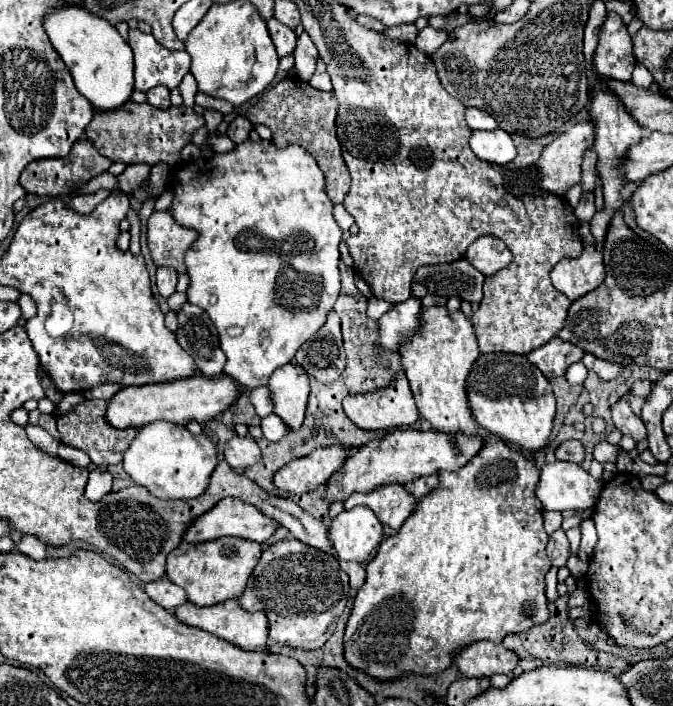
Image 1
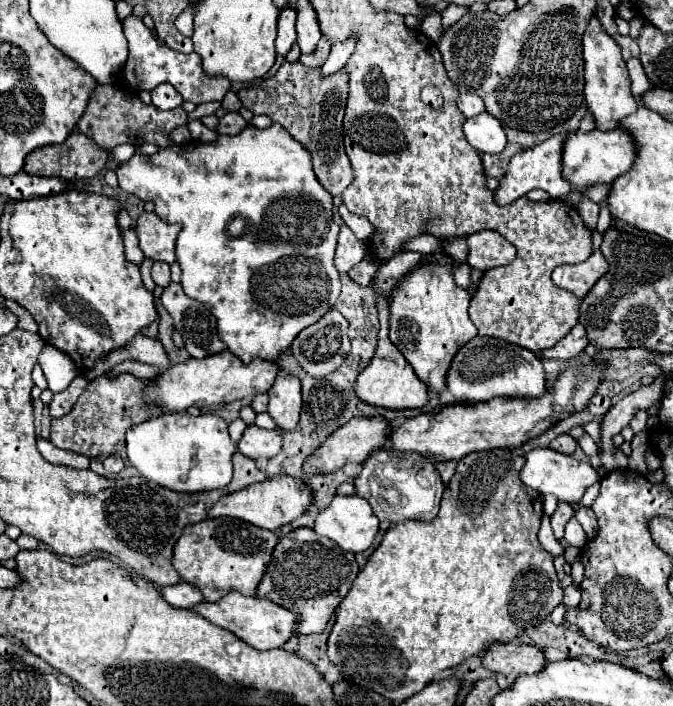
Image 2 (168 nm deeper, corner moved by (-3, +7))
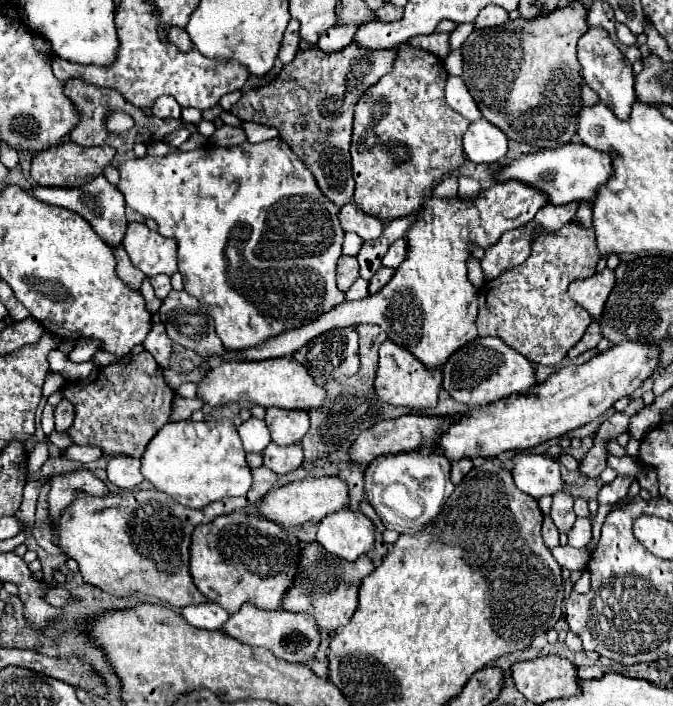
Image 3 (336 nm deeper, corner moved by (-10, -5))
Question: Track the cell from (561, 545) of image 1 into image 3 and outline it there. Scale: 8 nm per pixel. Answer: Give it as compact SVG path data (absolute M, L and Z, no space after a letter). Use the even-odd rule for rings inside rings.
M558 492L558 496L554 496L554 500L552 500L550 518L554 520L554 524L560 532L568 532L568 528L572 528L572 524L576 520L572 504L574 504L574 498L568 492Z

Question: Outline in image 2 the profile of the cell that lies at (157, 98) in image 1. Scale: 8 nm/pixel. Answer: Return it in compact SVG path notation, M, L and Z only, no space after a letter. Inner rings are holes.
M159 84L157 88L153 88L151 96L153 96L153 104L155 104L159 110L177 108L177 106L181 106L181 102L183 102L183 98L179 96L179 92L177 92L171 84Z

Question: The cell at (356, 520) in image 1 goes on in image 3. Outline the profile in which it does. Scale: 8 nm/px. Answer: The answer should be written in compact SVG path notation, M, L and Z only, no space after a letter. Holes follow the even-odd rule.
M344 508L320 520L316 542L320 542L326 552L352 562L374 546L374 532L376 528L370 518Z

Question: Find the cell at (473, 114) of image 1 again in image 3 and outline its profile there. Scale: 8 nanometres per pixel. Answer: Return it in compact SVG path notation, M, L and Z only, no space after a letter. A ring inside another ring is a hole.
M448 76L448 80L446 80L446 102L452 110L460 112L470 122L482 118L482 114L480 114L478 106L474 104L466 84L458 76Z

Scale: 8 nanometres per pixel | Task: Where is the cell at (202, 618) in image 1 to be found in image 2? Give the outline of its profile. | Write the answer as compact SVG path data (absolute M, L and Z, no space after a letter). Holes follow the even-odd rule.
M229 592L219 602L213 602L213 604L203 602L203 604L197 604L193 610L201 614L203 618L207 618L209 622L213 622L215 626L227 628L237 638L241 638L243 642L259 650L281 648L295 632L295 614L287 612L285 608L277 606L275 602L267 598L255 598L255 596L243 596L239 592Z

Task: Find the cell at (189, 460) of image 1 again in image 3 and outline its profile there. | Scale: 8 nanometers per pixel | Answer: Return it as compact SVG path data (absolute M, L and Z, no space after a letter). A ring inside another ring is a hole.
M230 418L220 420L182 420L182 422L170 422L158 430L158 434L150 440L144 456L142 456L142 474L146 480L152 482L152 486L160 492L166 492L176 502L190 506L190 508L204 508L210 502L222 500L222 498L234 498L242 496L252 486L252 472L246 464L246 450L242 448L242 440L238 436L238 430Z

